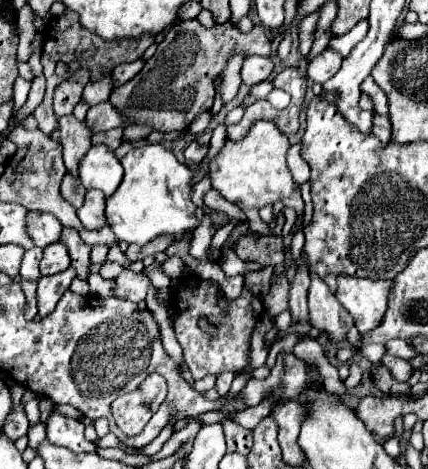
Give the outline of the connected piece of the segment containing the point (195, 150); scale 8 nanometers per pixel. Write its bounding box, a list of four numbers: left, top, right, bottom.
[184,142,208,164]

